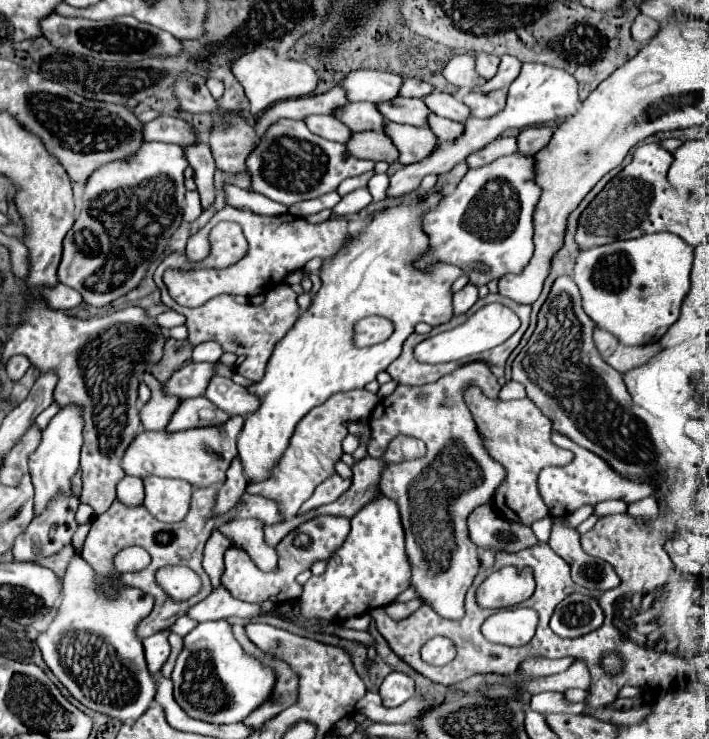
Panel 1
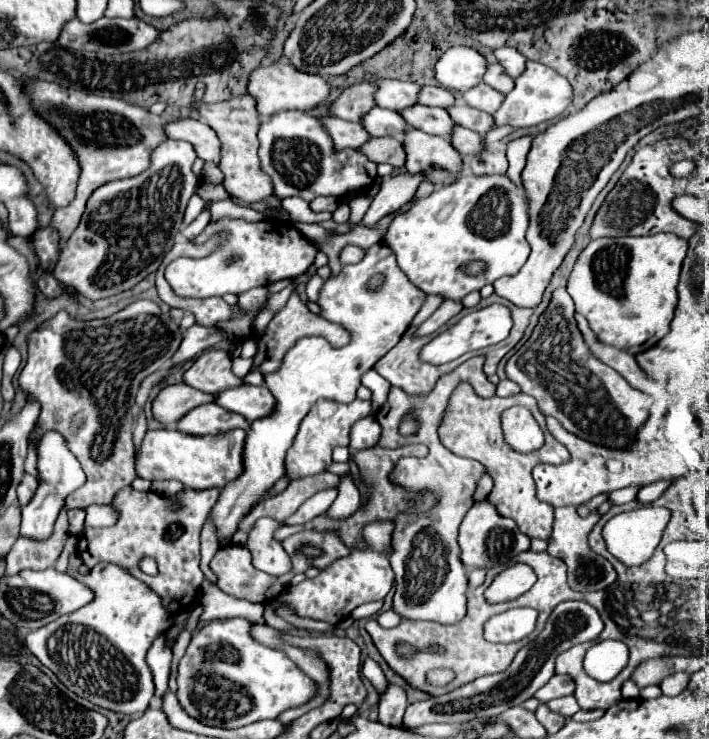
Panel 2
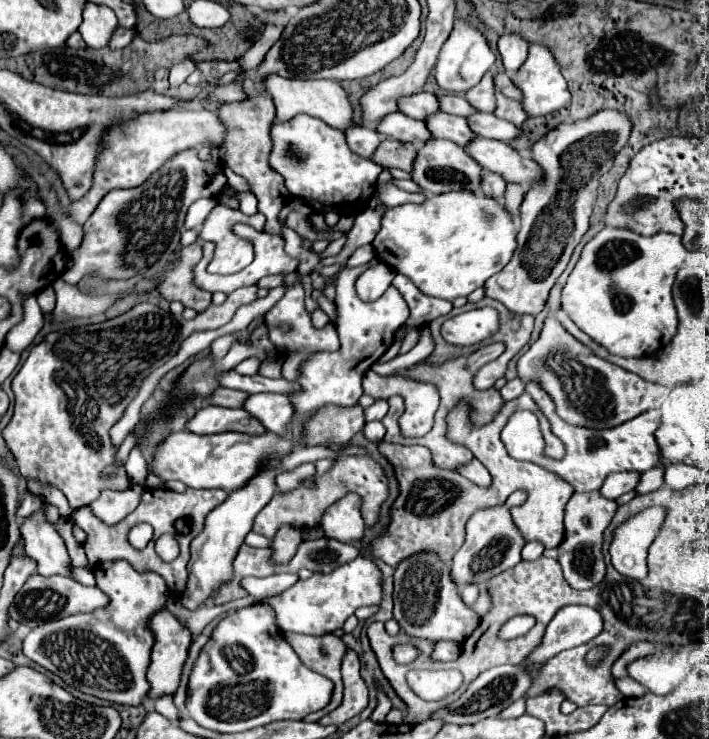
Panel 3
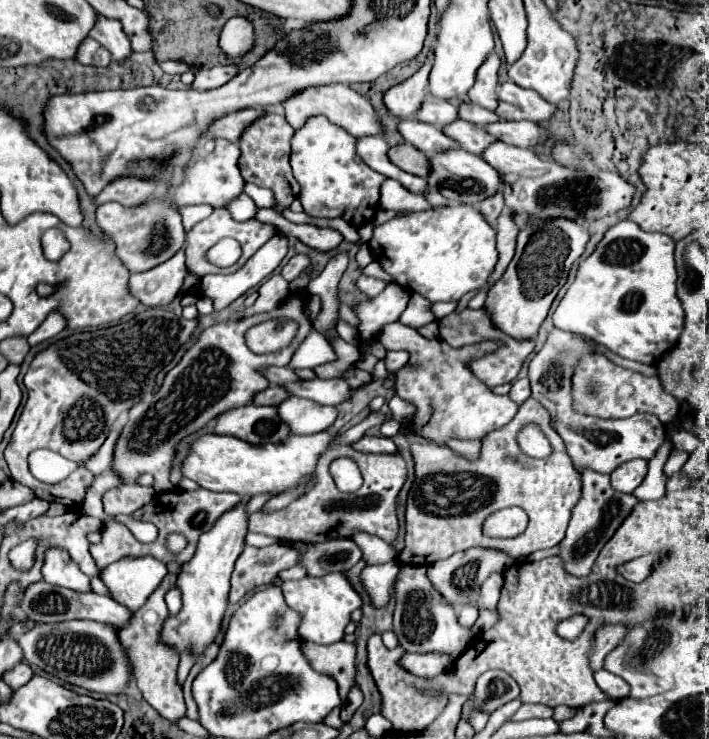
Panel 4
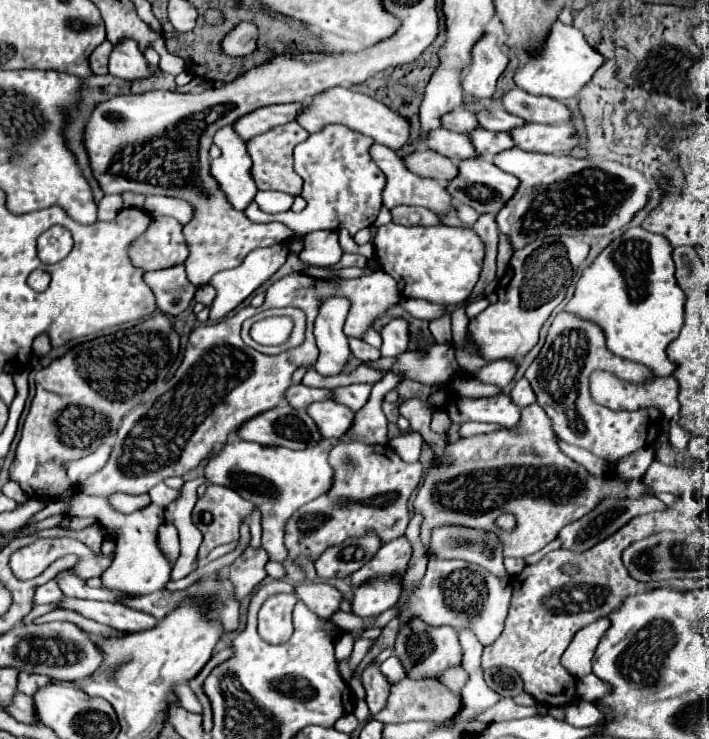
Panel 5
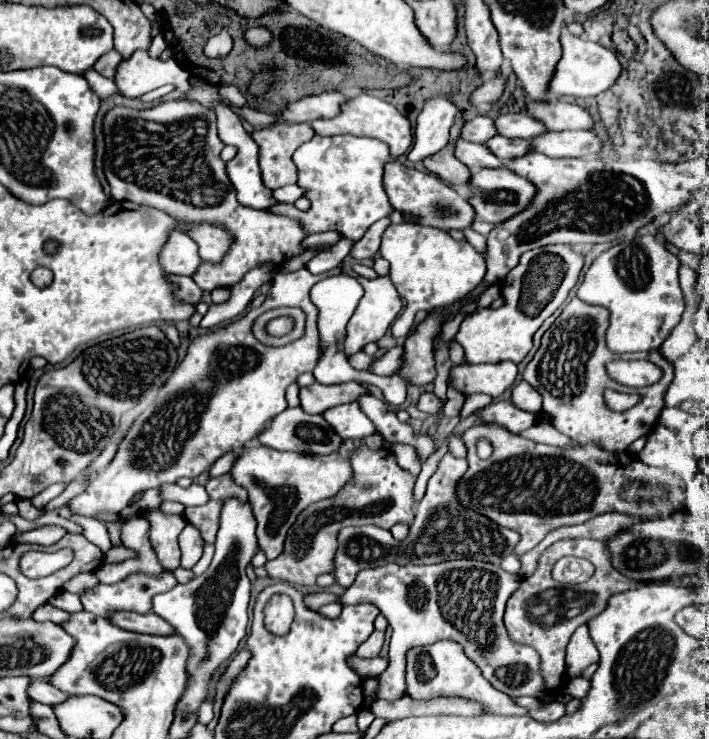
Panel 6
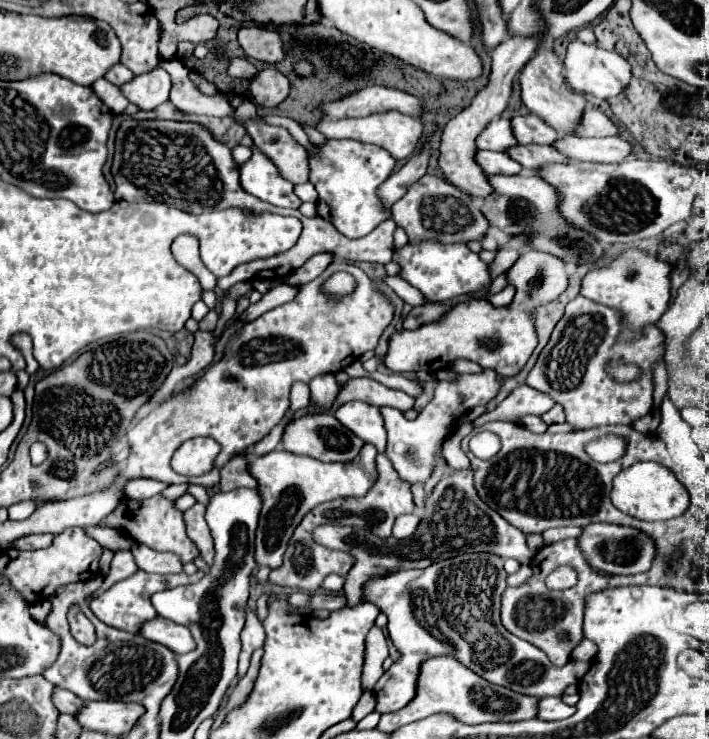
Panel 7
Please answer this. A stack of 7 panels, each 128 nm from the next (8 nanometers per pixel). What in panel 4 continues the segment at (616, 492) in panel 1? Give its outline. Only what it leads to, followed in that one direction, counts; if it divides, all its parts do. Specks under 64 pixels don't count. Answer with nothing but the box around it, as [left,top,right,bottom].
[528,330,666,474]

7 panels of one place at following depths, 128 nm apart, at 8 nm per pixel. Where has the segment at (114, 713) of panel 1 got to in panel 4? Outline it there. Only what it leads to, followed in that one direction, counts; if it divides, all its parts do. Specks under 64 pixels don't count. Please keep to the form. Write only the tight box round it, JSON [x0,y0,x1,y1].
[18,556,166,694]

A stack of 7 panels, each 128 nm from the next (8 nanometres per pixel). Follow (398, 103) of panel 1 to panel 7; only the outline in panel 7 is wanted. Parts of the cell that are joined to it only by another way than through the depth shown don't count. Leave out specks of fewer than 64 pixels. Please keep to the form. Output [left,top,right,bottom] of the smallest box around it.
[506,144,566,170]

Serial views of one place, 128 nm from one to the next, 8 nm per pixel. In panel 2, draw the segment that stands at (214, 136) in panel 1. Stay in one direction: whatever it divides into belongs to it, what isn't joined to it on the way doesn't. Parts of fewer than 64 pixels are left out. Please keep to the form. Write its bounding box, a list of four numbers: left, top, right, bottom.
[192,90,272,204]

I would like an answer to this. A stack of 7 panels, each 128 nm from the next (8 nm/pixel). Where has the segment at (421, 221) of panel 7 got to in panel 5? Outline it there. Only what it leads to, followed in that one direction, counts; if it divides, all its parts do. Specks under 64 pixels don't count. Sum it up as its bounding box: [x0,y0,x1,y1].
[370,144,452,214]

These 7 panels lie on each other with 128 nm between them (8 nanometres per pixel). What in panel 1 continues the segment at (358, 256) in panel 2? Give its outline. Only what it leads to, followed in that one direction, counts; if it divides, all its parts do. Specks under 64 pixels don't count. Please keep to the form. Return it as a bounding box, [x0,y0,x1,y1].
[164,206,350,306]

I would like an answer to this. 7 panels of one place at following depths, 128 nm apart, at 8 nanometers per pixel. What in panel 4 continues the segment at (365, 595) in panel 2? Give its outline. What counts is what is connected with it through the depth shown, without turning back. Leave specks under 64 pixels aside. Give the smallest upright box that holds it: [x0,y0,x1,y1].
[282,572,362,644]

